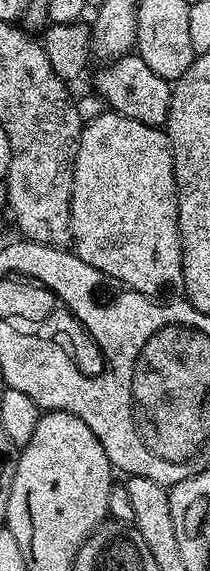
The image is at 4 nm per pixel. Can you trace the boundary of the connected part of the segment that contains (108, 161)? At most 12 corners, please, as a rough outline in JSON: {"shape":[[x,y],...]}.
{"shape":[[104,112],[73,165],[72,249],[157,296],[181,282],[164,129]]}

